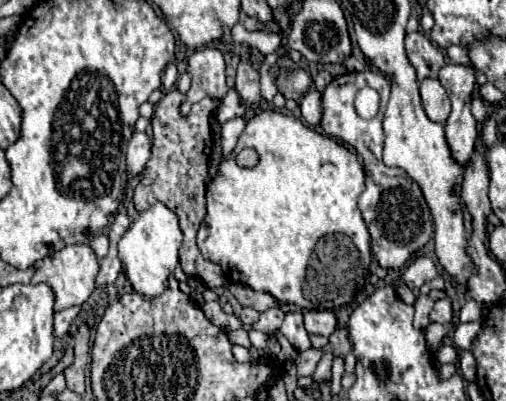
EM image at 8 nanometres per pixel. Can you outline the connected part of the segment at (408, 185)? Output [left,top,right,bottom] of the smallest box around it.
[320,69,434,271]

